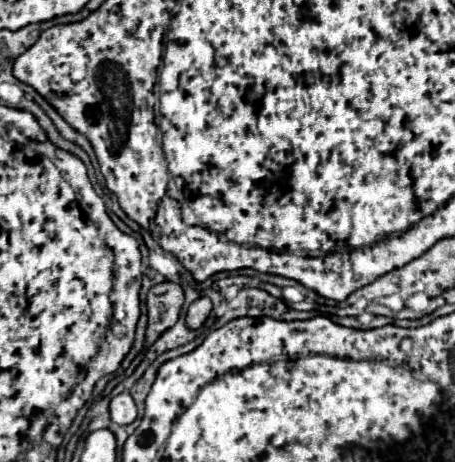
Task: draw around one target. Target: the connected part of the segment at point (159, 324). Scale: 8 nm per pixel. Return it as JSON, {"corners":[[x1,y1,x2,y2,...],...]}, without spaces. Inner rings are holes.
{"corners":[[173,282,157,284,147,294,149,326,145,346,151,346,165,330,175,326,183,306,183,288]]}

